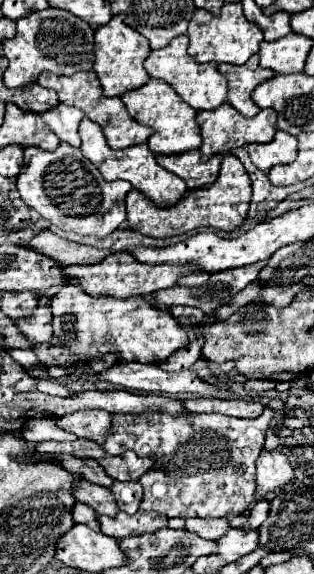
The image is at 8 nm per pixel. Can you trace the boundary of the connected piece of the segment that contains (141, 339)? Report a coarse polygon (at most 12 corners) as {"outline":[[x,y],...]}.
{"outline":[[52,297],[54,337],[78,357],[158,363],[188,345],[144,297]]}

